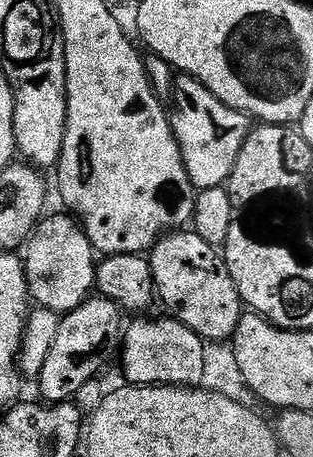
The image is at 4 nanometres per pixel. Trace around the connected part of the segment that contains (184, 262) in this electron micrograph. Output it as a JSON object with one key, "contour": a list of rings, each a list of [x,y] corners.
{"contour":[[[180,229],[151,248],[149,262],[158,298],[161,303],[163,299],[174,318],[204,341],[227,341],[234,336],[245,314],[245,304],[216,248],[209,246],[194,230]]]}

